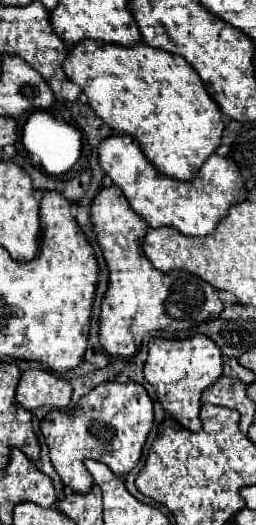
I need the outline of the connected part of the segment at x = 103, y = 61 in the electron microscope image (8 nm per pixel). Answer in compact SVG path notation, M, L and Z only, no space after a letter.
M83 40L69 48L69 54L63 62L63 72L71 82L81 86L93 112L113 130L133 136L139 142L147 160L165 176L177 180L195 178L205 158L211 156L221 142L221 110L207 94L199 74L181 56L173 56L147 44L135 44L125 48L119 44L99 44L97 40Z

